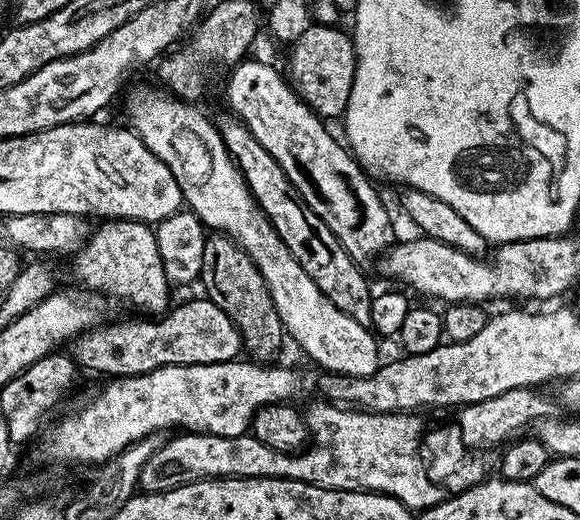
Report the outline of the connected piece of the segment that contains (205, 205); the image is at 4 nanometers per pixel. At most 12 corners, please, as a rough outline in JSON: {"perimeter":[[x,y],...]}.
{"perimeter":[[135,88],[128,126],[188,210],[263,273],[286,336],[326,372],[375,373],[261,211],[211,119]]}

